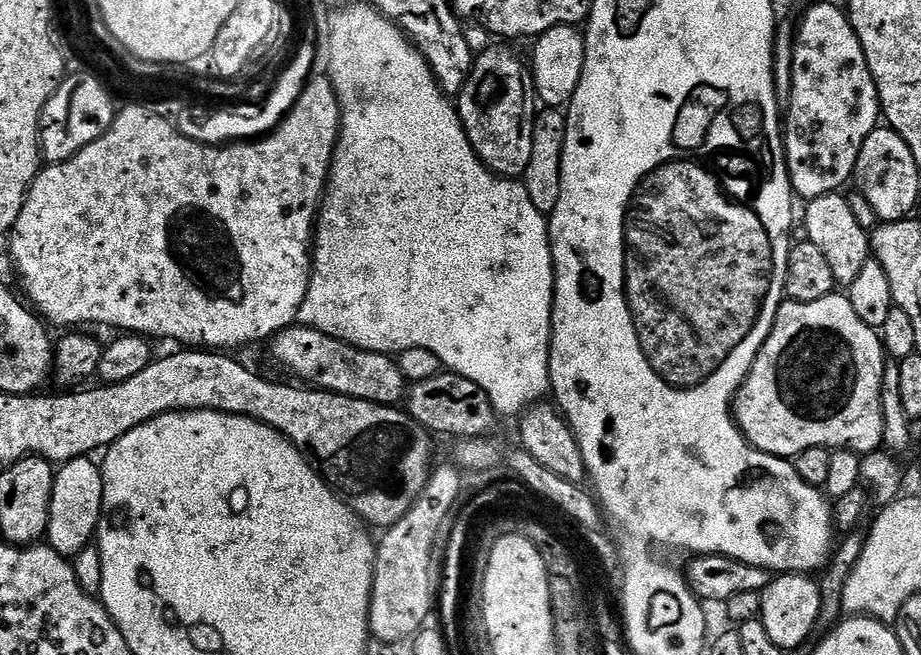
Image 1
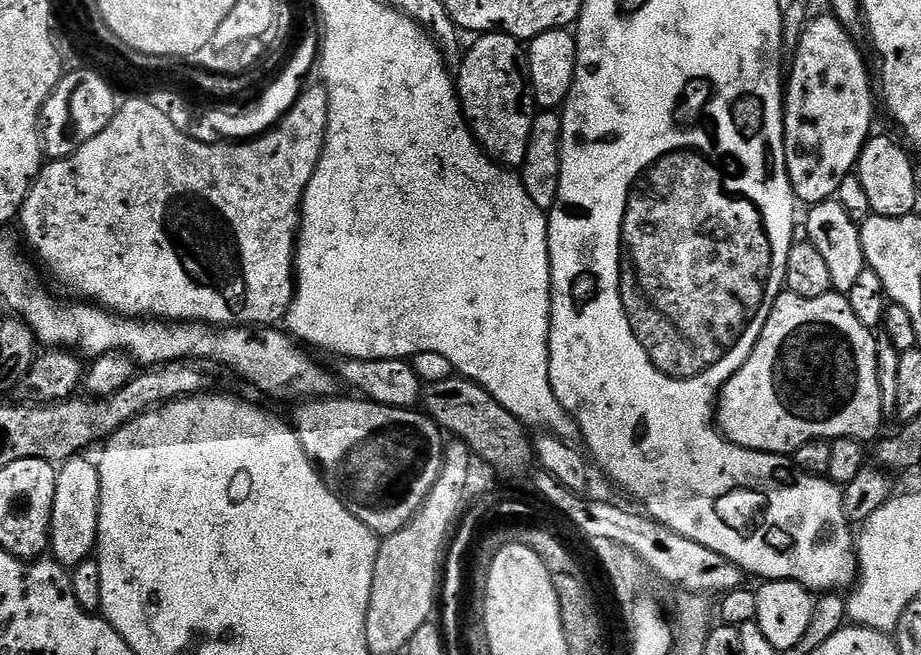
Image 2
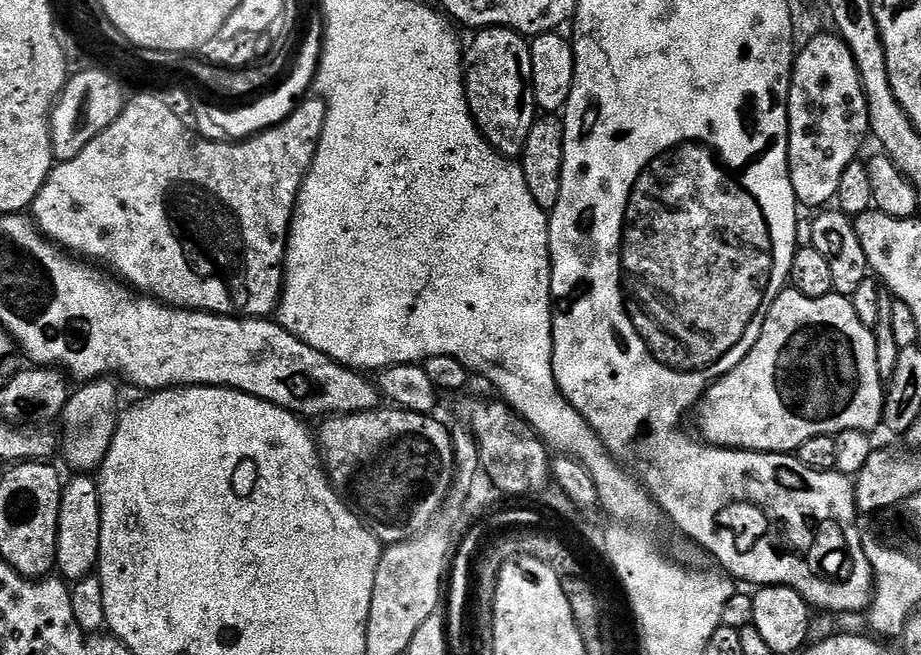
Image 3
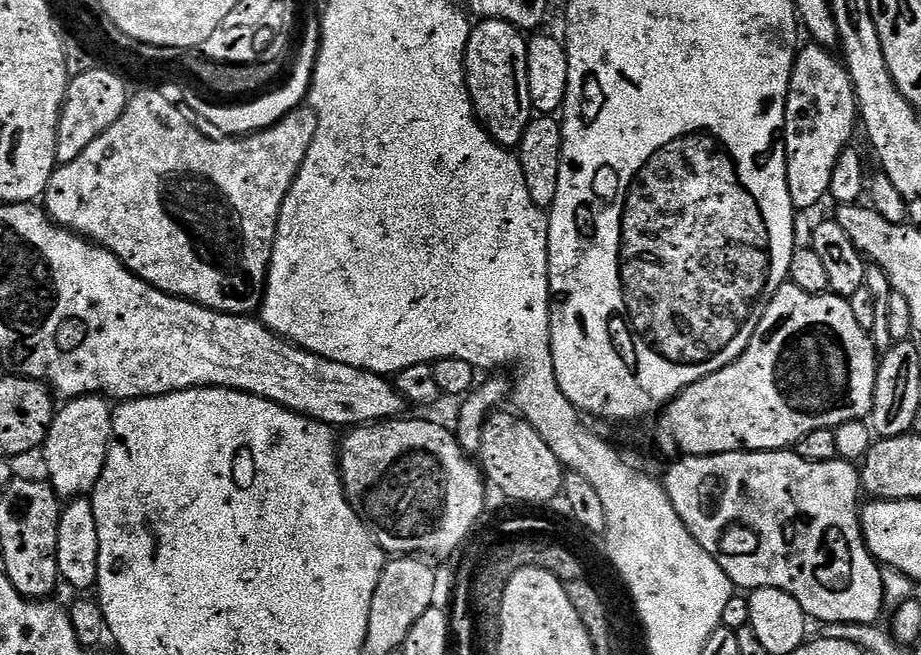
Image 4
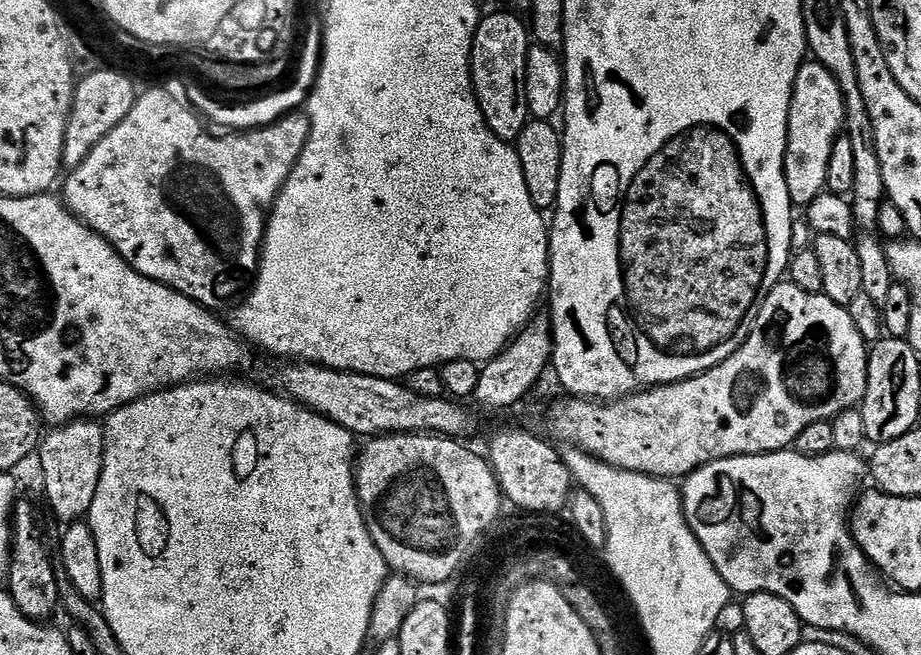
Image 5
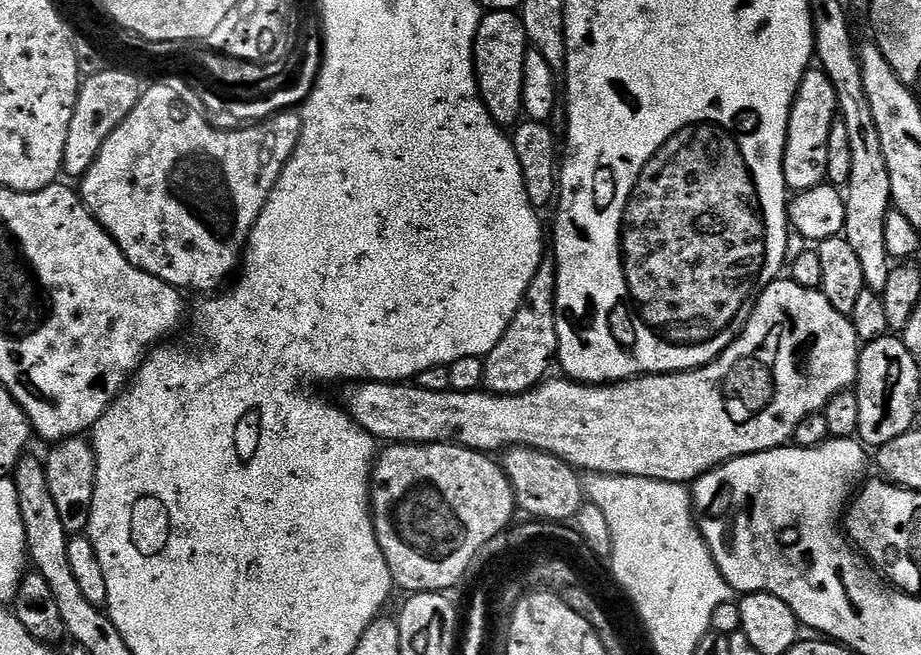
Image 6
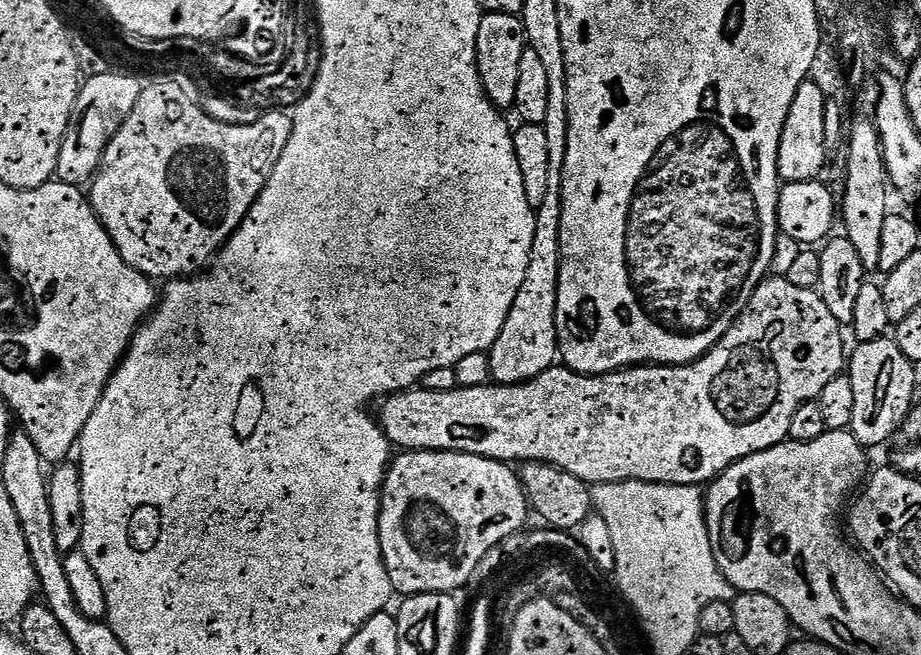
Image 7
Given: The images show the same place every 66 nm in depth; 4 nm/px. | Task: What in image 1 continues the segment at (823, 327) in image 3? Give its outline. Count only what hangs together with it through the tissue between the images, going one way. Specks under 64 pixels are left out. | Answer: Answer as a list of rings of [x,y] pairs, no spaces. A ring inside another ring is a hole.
[[[833,294],[826,298],[818,298],[818,302],[794,302],[793,300],[785,299],[776,315],[772,333],[768,335],[762,350],[756,355],[756,360],[748,372],[748,377],[740,383],[740,388],[736,391],[734,397],[734,419],[736,425],[750,444],[771,456],[794,458],[798,454],[802,454],[802,450],[810,450],[811,448],[848,449],[857,454],[873,452],[884,443],[882,438],[884,419],[882,418],[880,387],[884,381],[885,367],[886,353],[884,343],[880,340],[879,331],[866,326],[866,322],[862,322],[862,318],[858,318],[858,314],[854,314],[854,306],[848,301],[847,295],[840,294],[839,296],[839,294]]]

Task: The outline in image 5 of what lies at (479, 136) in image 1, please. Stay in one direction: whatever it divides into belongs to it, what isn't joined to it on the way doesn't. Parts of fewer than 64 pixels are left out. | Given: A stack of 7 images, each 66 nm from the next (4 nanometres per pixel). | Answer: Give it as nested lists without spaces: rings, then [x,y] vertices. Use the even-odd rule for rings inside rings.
[[[492,12],[483,17],[472,43],[472,85],[478,106],[500,140],[516,141],[530,119],[526,102],[526,54],[530,28],[508,12]]]

